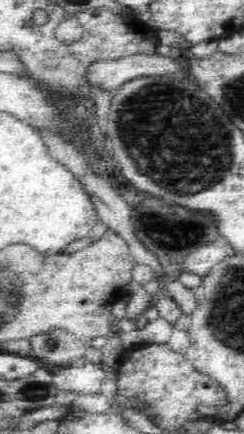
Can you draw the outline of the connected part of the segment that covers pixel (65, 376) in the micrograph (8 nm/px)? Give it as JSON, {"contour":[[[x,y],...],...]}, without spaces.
{"contour":[[[81,361],[52,377],[56,390],[78,390],[83,394],[93,394],[100,392],[107,375],[103,362]]]}

